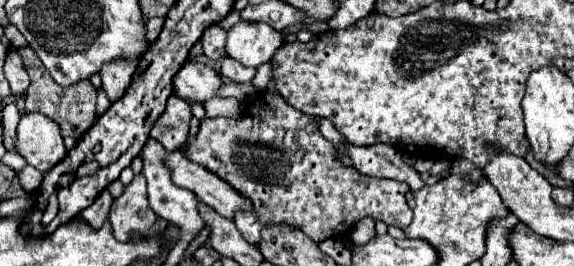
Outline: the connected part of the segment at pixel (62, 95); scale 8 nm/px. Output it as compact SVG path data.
M30 47L18 49L18 51L20 51L24 67L30 75L30 81L32 81L28 87L26 111L22 111L20 115L40 111L42 115L50 117L52 121L56 121L60 125L60 135L72 137L72 139L78 139L80 135L84 135L96 121L96 87L90 81L76 83L74 87L58 87L58 83L54 83L54 79L50 79L50 73L46 71L46 67L42 67L42 61L38 59L38 55L34 55L34 51Z

